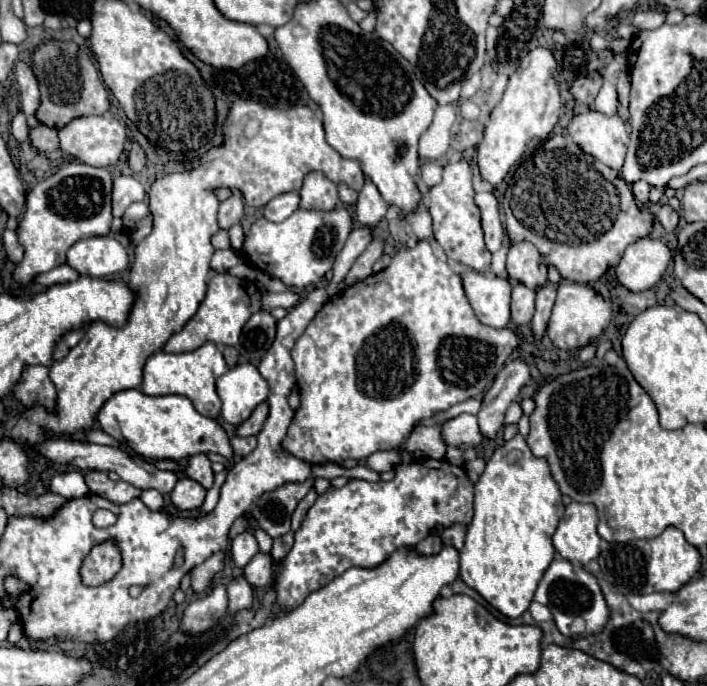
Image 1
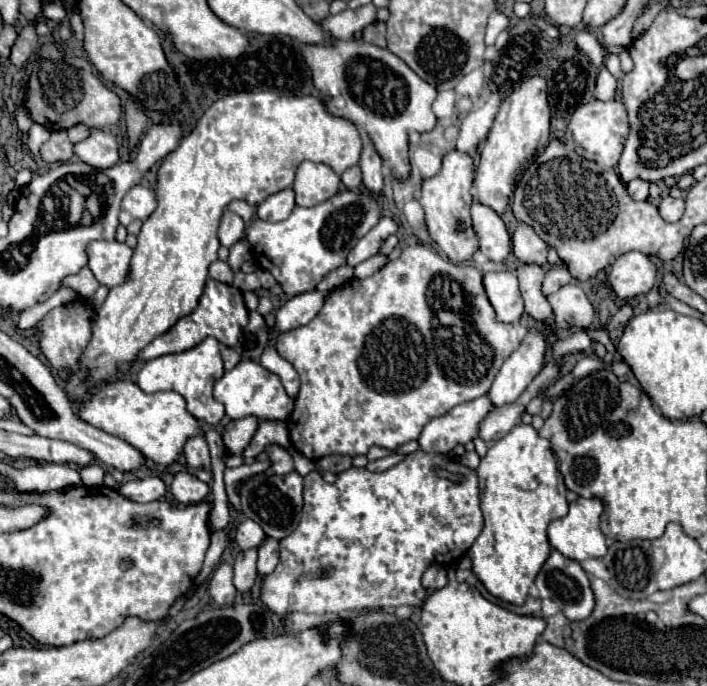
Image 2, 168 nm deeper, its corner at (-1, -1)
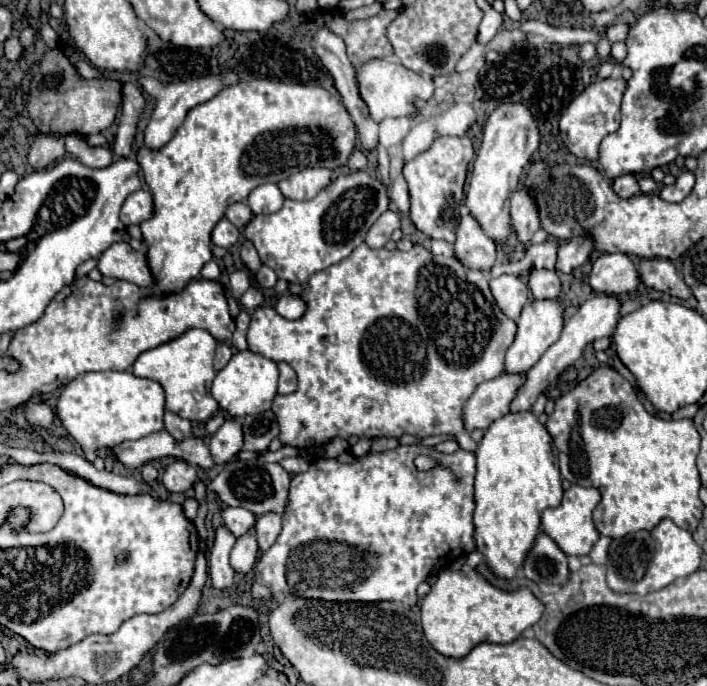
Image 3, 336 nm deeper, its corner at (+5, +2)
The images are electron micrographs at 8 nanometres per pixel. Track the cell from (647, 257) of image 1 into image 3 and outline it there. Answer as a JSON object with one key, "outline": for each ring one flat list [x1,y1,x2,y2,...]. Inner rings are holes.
{"outline":[[605,253,599,255,593,263,593,271,589,277,593,291,621,295,635,291,641,283,637,265,625,253]]}

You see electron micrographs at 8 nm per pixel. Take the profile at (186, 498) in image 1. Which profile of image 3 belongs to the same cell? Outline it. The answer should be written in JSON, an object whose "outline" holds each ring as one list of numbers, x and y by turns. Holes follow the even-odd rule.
{"outline":[[185,461,171,463,163,473,163,485,171,493,187,493,193,489,193,483,197,479,197,469]]}

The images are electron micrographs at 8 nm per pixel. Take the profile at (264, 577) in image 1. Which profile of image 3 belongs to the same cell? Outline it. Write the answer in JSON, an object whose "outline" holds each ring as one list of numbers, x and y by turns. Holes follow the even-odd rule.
{"outline":[[267,513,267,515,259,517,255,523,255,529,257,529,259,549,261,549,261,553,265,553,265,549,269,549,273,545,273,541,277,539,277,535,281,531,281,515]]}

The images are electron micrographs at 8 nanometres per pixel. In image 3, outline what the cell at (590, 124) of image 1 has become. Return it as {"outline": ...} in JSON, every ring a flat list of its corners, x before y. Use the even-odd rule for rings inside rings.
{"outline":[[599,79,591,83,581,95,577,95,565,109,559,120,561,138,569,145,570,152,587,161,599,159,599,145,609,135,615,133,621,121,621,97,625,91,625,79]]}

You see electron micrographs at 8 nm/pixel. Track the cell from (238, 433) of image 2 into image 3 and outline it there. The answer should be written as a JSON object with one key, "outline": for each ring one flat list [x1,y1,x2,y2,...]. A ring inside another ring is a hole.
{"outline":[[227,419,211,437,209,443,211,457,217,465,225,465,227,461,231,461,241,451,241,447,243,447,241,423,237,423,235,419]]}

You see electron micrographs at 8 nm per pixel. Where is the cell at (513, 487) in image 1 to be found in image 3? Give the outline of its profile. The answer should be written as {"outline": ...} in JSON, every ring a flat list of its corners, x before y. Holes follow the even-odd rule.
{"outline":[[531,411,525,413,507,413,505,417,497,419,483,435,479,449,475,451,477,457,477,475,475,475,475,549,485,557,487,567,497,575,511,579,523,567,525,553,533,547,537,533,541,531,541,513,547,507,557,507,563,497,559,465,551,447,551,437,537,421]]}

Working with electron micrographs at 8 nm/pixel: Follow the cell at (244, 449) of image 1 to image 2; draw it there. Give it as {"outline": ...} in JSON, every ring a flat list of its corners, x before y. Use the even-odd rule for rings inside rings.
{"outline":[[261,422,253,440,251,440,251,444,249,444,249,448,243,452,243,456,255,458,257,454,261,454,271,444,279,444,283,448,291,446,289,430,287,430,285,422]]}

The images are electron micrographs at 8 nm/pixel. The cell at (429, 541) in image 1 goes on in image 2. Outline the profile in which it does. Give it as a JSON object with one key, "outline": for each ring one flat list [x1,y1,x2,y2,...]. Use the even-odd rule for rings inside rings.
{"outline":[[431,566,425,574,423,574,423,586,427,590,439,590,447,584,447,572,443,566]]}

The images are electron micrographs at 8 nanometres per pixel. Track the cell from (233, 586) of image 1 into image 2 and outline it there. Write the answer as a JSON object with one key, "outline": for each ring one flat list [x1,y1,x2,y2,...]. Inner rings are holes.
{"outline":[[257,548,241,550,235,556,233,568,235,568,235,578,233,578,235,588,239,592,249,592,249,588,257,578]]}

